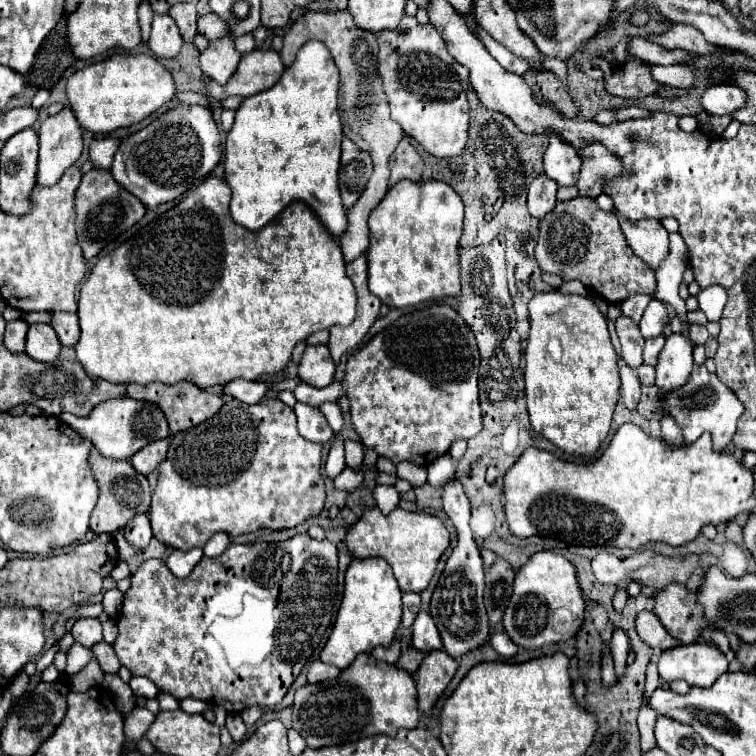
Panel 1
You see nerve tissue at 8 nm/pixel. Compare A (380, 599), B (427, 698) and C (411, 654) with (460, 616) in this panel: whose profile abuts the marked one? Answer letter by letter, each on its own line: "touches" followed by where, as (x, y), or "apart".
A: apart
B: touches (449, 654)
C: apart

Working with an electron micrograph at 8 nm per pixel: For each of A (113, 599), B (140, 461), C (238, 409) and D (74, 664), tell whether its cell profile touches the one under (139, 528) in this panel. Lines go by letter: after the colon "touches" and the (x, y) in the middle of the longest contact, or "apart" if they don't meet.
A: apart
B: apart
C: touches (150, 525)
D: apart

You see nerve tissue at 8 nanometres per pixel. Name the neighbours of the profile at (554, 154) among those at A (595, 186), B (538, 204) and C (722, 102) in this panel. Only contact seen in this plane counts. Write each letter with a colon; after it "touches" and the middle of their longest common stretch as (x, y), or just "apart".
A: touches (580, 171)
B: touches (551, 179)
C: apart

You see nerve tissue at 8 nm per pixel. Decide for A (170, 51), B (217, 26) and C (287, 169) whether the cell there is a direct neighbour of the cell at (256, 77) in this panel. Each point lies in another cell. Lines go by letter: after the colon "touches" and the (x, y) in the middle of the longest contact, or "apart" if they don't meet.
A: apart
B: apart
C: touches (266, 89)

